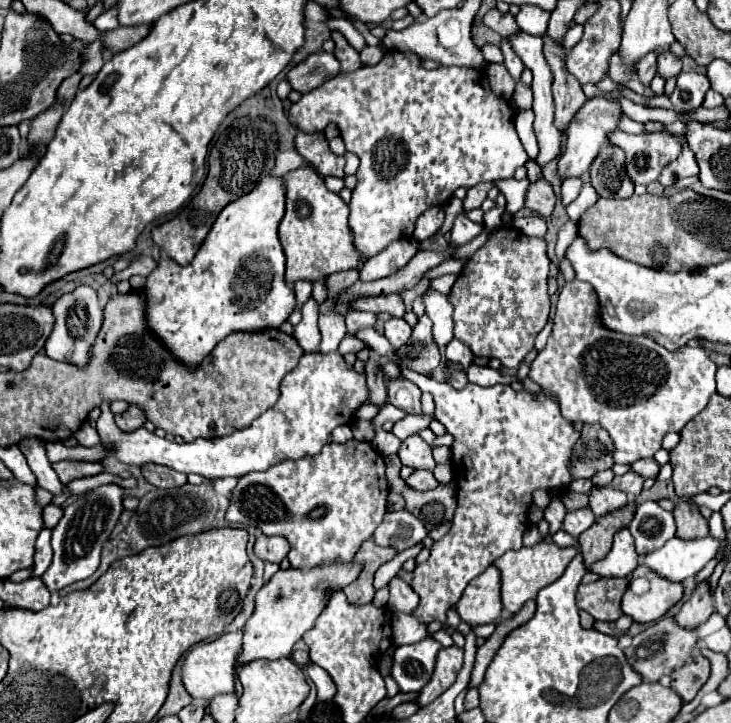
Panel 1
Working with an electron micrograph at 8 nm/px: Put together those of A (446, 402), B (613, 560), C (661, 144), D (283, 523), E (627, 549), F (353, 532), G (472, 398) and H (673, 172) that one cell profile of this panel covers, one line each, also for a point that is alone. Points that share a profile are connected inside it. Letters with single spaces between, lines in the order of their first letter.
A G
B E
C
D F
H

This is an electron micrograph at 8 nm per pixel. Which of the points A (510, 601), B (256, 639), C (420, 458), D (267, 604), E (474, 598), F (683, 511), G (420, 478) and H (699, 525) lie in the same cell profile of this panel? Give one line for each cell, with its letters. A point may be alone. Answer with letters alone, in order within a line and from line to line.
A
B D
C
E
F H
G

